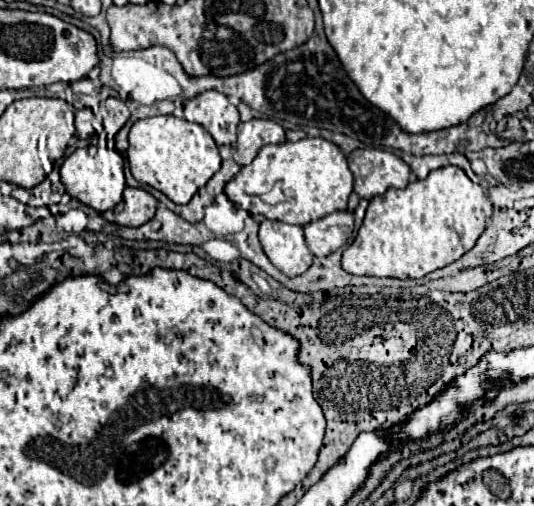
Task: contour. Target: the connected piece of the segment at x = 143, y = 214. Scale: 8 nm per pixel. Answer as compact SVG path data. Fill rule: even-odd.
M126 187L124 199L112 211L102 213L108 221L124 227L140 227L148 223L156 213L158 201L152 193L140 187Z

